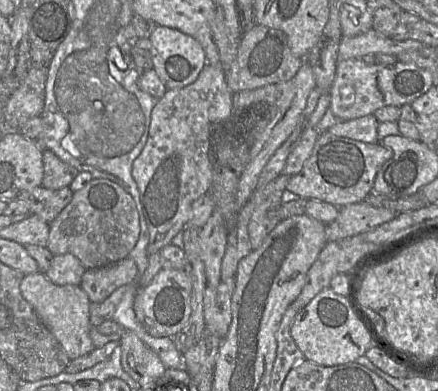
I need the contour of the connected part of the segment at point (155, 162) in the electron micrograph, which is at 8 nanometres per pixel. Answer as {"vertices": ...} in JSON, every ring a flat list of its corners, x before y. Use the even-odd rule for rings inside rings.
{"vertices":[[206,63,193,83,167,89,154,106,147,142,132,165,149,231,148,256,171,244,174,236,186,227,193,202,209,192,212,181,208,158,210,128,231,114,233,94,221,63]]}

